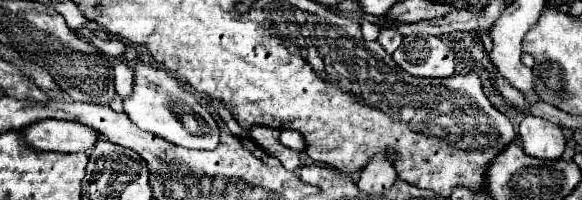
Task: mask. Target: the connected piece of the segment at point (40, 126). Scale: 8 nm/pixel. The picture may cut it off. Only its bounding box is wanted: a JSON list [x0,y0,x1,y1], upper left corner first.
[19,120,99,152]

